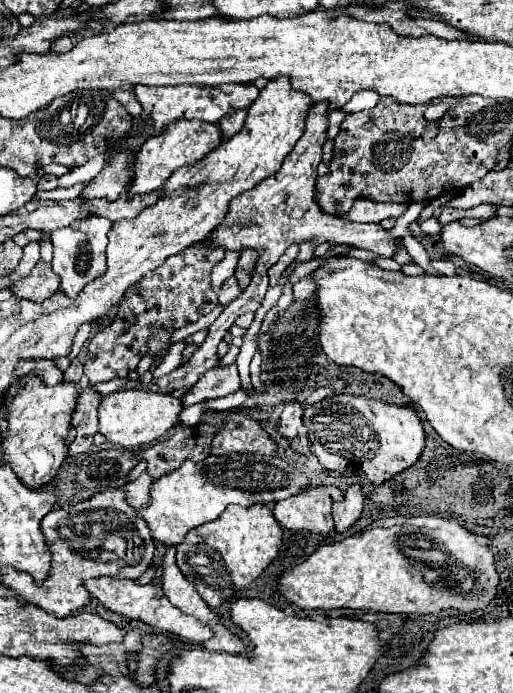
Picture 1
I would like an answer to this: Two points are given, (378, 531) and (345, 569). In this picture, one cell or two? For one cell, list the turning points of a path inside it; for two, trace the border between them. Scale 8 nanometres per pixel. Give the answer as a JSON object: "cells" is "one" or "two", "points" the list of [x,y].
{"cells":"one","points":[[358,548]]}

